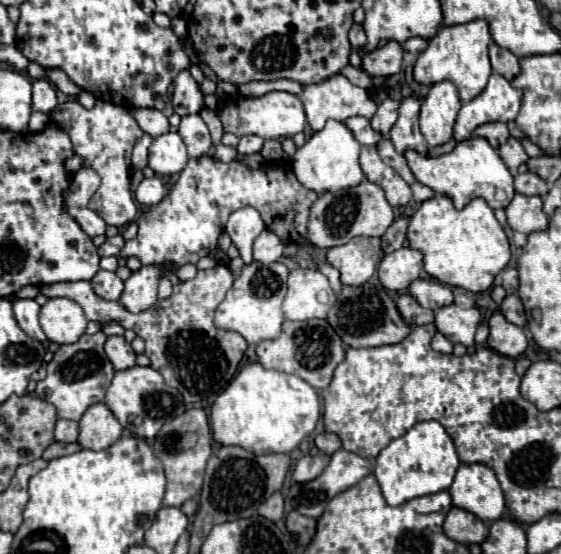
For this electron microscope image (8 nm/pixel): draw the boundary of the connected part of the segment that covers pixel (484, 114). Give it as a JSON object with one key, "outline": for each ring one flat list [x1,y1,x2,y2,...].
{"outline":[[491,74,485,90,461,106,453,132,455,142,471,138,473,130,481,124,515,120,521,108,521,98,523,94,519,88,513,88,501,74]]}

